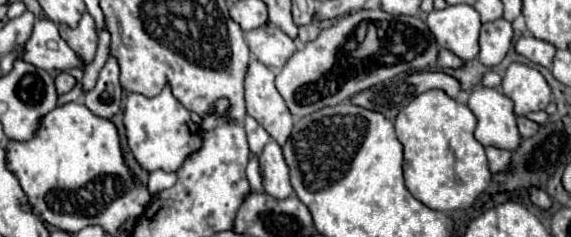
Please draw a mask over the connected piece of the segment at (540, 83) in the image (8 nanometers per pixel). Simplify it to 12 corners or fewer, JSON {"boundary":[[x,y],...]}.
{"boundary":[[512,63],[502,91],[516,115],[542,111],[550,85],[542,73]]}

